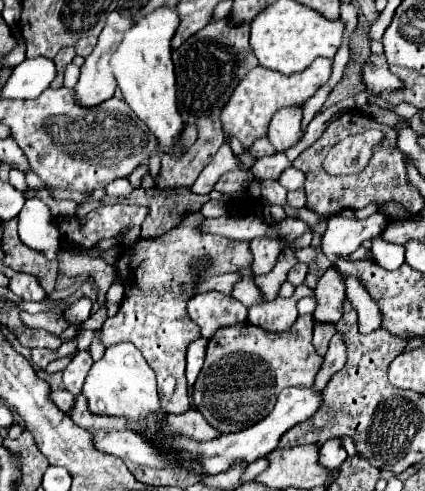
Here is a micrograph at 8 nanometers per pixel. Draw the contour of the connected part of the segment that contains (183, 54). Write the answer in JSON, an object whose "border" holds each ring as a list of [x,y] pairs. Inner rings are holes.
{"border":[[[230,17],[208,23],[204,29],[186,39],[178,49],[174,49],[172,57],[176,67],[176,99],[180,115],[186,125],[196,125],[198,139],[192,147],[182,151],[180,157],[174,157],[172,153],[162,155],[162,175],[156,179],[156,187],[160,189],[192,187],[200,171],[210,163],[224,141],[220,123],[222,107],[228,103],[232,91],[244,79],[248,69],[258,65],[258,59],[250,47],[250,25],[232,25]]]}

